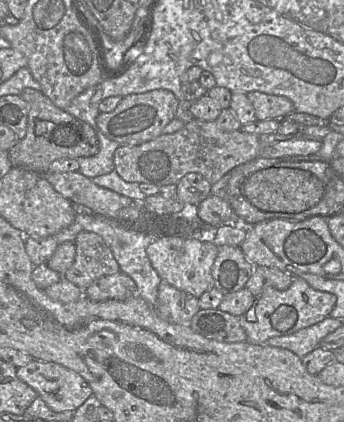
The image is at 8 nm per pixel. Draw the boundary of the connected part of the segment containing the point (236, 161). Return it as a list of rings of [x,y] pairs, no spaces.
[[[194,118],[172,134],[161,134],[140,145],[119,146],[114,152],[114,165],[119,176],[127,182],[176,185],[186,174],[199,173],[214,184],[235,167],[256,159],[259,142],[257,134],[226,131],[216,121]]]

